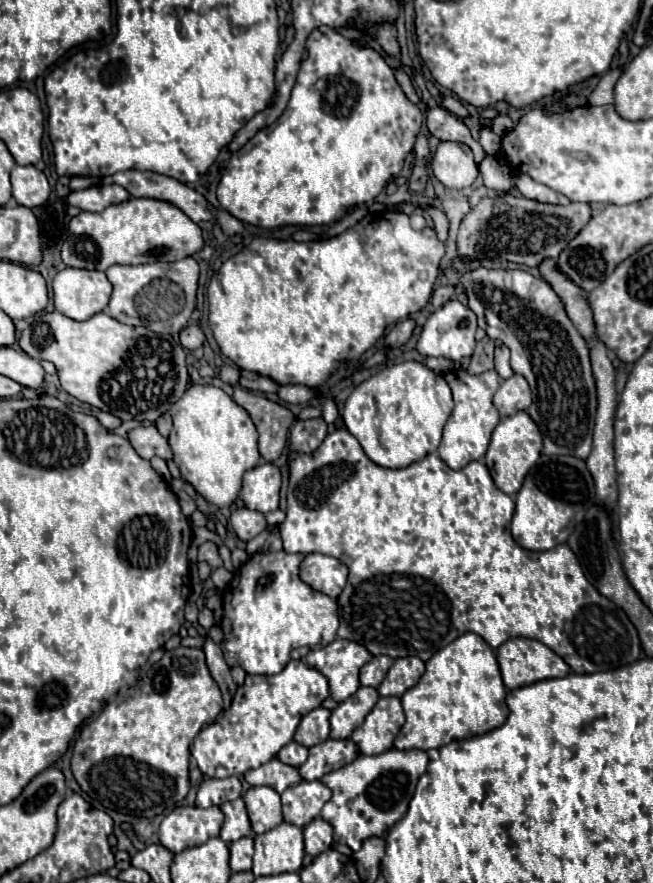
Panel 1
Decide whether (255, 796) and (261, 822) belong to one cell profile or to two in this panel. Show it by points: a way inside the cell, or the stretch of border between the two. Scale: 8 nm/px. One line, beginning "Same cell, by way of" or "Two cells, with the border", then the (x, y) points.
Same cell, by way of (264, 796), (268, 808)

